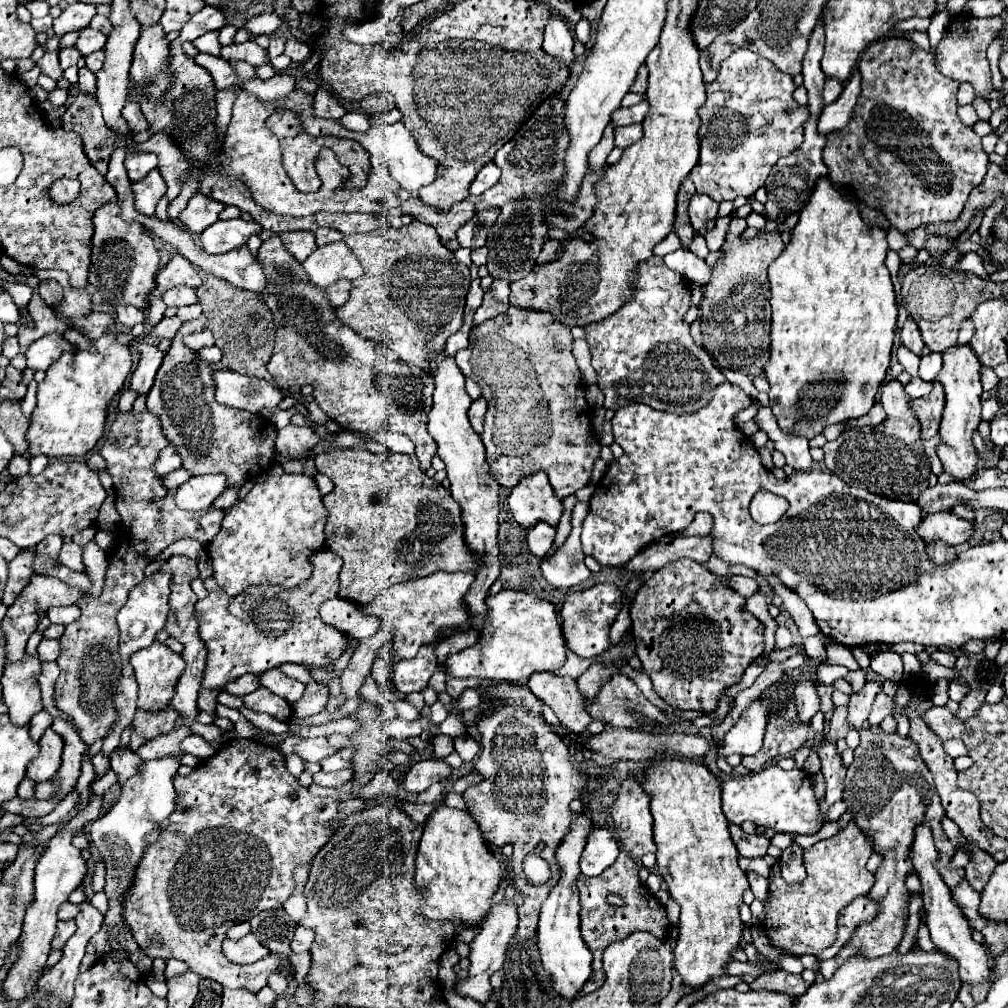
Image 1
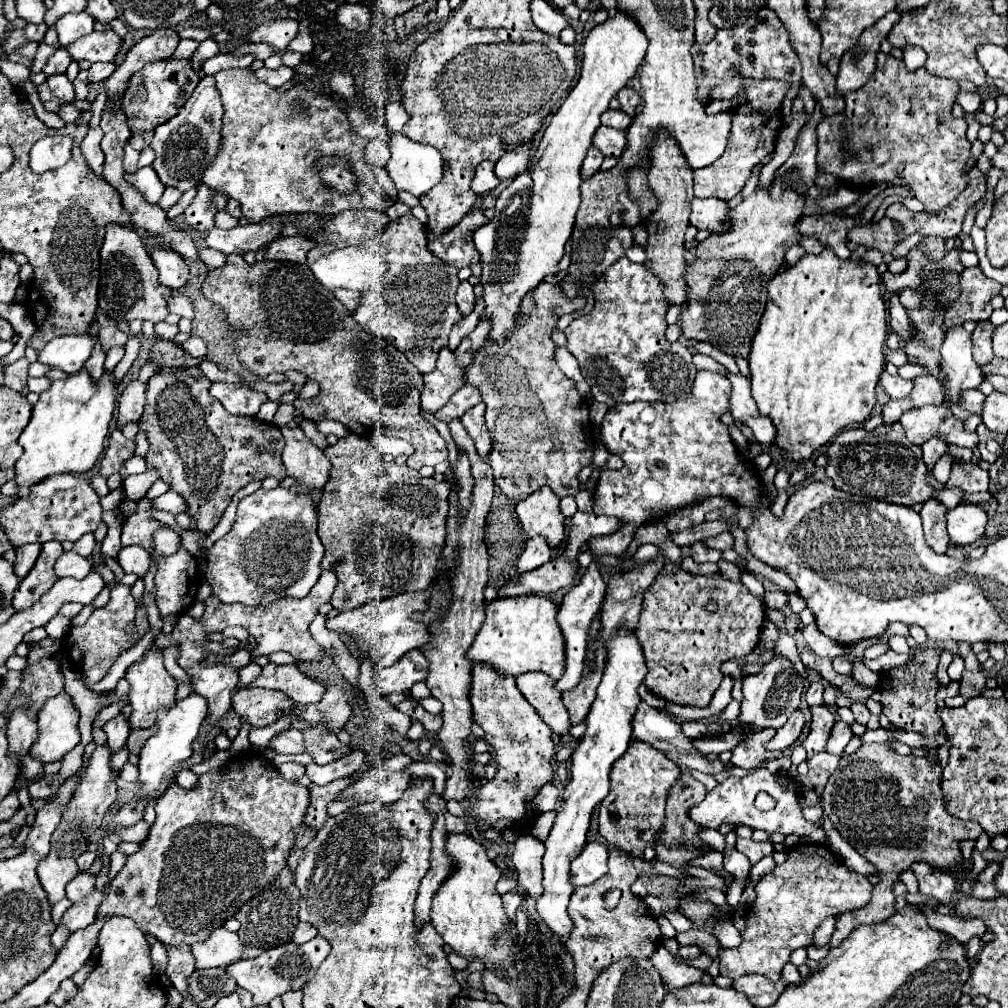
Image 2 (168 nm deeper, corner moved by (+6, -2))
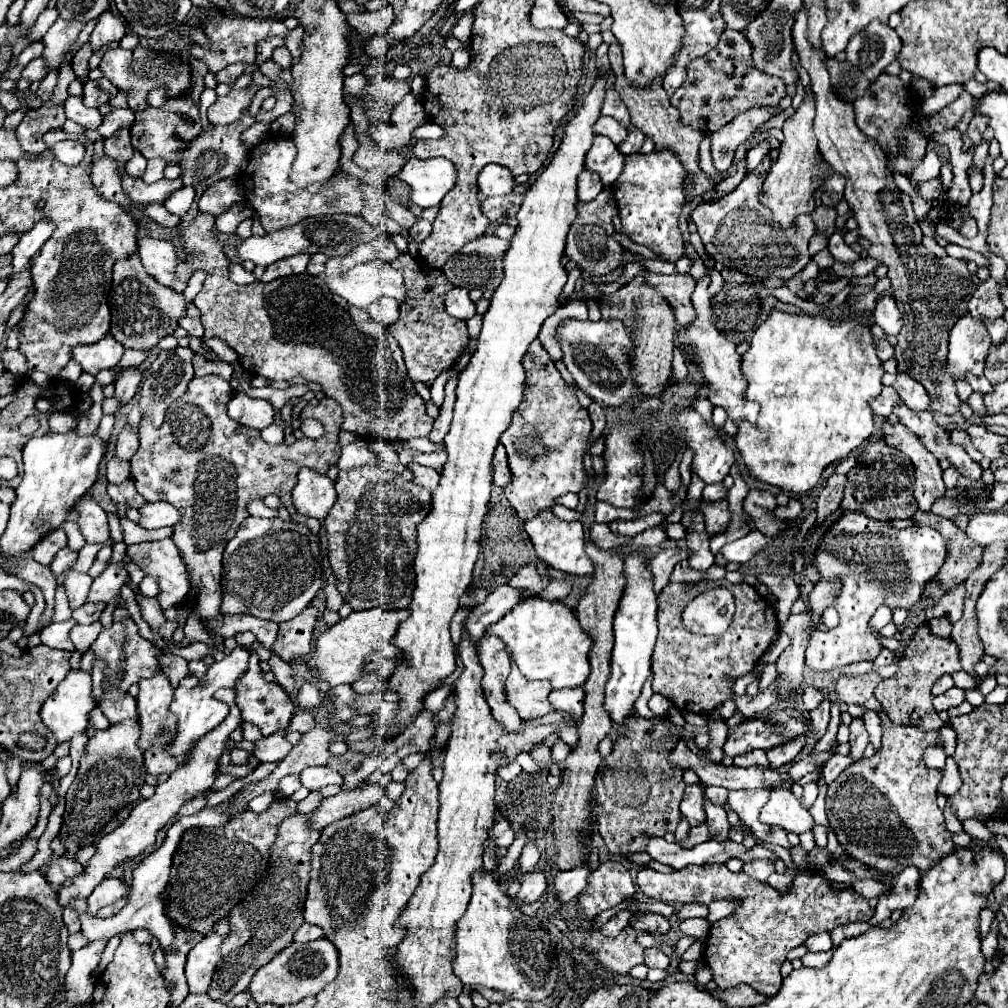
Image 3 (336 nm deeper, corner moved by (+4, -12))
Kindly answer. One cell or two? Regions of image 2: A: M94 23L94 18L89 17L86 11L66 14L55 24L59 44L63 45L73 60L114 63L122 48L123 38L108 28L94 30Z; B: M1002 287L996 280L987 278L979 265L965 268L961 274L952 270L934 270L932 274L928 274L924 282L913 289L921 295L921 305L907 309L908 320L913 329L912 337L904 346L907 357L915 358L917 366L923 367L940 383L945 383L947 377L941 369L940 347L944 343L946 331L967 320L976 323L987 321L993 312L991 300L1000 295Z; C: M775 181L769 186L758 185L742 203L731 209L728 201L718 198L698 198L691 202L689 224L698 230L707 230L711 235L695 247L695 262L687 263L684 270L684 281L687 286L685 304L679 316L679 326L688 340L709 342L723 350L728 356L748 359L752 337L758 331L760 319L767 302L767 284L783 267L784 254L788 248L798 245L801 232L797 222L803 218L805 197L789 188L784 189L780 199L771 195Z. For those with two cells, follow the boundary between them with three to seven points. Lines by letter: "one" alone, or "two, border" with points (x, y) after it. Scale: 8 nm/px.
A: two, border (94, 30), (79, 37), (64, 48)
B: two, border (961, 274), (959, 276), (960, 293), (944, 311), (943, 326), (947, 330)
C: two, border (731, 209), (730, 216), (724, 227), (711, 234)

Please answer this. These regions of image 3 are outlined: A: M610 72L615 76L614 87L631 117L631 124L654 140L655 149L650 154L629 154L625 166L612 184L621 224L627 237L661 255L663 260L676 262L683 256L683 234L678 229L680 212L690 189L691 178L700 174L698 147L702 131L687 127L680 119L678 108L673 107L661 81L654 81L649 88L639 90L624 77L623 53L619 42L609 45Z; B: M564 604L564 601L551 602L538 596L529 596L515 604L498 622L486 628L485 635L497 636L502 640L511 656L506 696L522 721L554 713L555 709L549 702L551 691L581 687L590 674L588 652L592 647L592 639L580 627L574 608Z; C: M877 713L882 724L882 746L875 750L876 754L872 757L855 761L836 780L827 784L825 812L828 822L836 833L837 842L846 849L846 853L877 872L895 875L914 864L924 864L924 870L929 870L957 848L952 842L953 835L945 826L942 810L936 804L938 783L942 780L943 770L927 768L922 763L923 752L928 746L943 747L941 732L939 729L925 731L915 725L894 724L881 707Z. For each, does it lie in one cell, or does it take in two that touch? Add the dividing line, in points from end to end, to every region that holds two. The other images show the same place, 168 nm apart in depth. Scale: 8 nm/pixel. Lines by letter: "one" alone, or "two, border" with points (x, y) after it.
A: two, border (654, 149), (667, 149), (677, 158), (684, 169), (681, 188), (686, 192)
B: two, border (512, 664), (530, 680), (546, 679), (550, 683), (552, 690)
C: one

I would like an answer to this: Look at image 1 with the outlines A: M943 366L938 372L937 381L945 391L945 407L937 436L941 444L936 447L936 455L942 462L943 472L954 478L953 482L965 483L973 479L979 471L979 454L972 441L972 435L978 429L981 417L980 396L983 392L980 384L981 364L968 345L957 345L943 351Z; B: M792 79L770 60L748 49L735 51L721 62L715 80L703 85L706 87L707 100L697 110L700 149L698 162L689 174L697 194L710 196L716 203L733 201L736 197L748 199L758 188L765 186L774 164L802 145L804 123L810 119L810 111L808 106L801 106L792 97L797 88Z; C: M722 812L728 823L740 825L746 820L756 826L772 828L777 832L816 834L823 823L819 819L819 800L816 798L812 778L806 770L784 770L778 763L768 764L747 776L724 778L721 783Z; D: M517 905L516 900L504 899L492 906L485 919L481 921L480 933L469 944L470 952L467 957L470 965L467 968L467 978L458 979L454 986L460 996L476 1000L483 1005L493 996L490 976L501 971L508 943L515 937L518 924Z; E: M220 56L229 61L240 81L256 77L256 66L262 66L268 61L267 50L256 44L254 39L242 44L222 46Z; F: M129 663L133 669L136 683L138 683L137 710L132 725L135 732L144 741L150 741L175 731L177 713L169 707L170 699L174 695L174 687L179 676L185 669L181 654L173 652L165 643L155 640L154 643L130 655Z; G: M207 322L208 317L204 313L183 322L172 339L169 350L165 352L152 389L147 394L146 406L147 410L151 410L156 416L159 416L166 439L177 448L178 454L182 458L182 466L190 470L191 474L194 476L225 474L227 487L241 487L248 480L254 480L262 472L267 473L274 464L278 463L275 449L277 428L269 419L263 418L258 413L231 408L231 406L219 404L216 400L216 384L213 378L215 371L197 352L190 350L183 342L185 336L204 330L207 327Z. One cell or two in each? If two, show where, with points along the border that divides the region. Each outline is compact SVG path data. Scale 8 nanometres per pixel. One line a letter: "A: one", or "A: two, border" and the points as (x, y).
A: one
B: one
C: one
D: one
E: two, border (229, 61), (242, 59), (255, 67)
F: two, border (168, 707), (158, 711), (149, 711), (141, 707), (137, 708)
G: one

